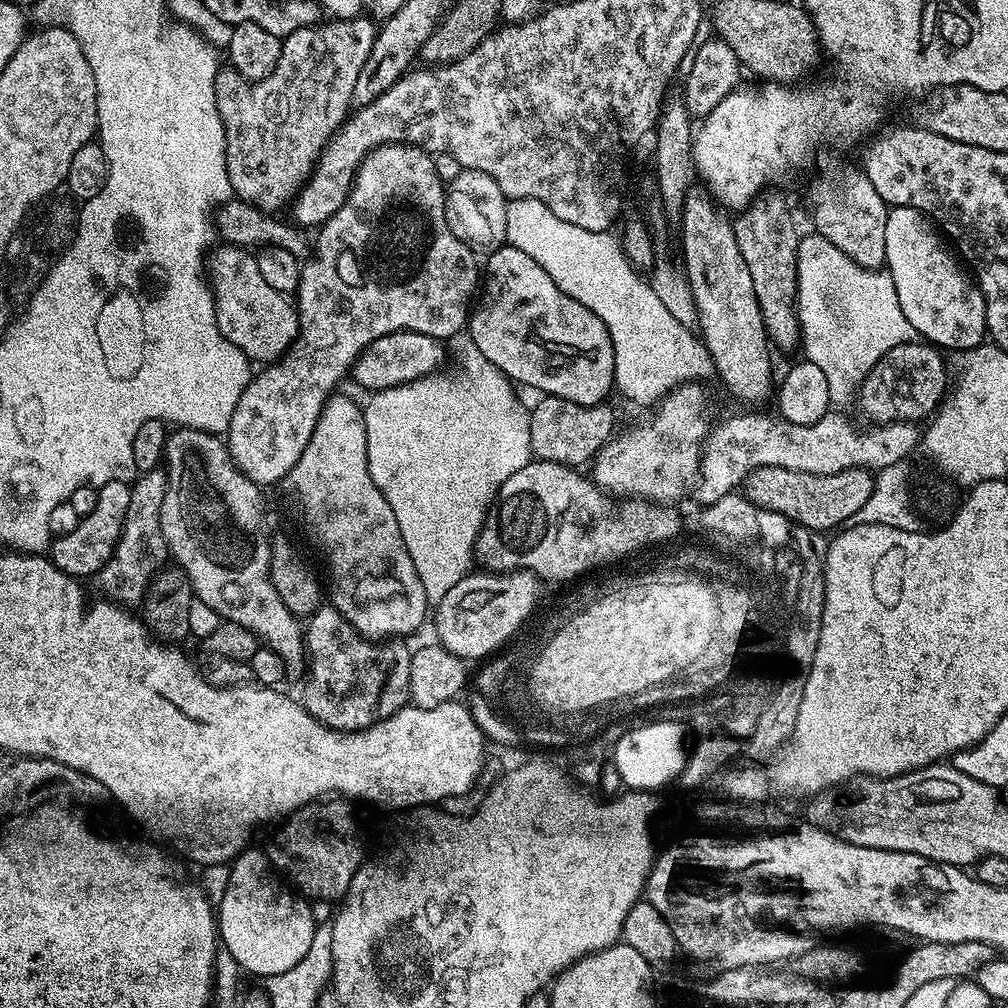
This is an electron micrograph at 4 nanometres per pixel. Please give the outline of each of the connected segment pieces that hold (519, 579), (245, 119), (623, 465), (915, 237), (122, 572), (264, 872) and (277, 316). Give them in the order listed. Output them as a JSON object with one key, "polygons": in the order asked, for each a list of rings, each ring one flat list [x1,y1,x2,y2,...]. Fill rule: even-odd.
{"polygons":[[[478,572,464,576,434,608,438,643,465,662,499,653,535,610,542,587,532,572]],[[367,15,353,20,329,19,314,28,294,30,294,34,287,36,282,44,282,58,266,78,244,80,231,66,217,71,214,94,226,138,230,186,239,199,271,214,277,211,275,208,287,209,295,201,300,189,308,183,324,147,350,115,354,86,358,74,362,74,362,66,366,66,366,58,370,58,377,31,377,21]],[[700,382,681,384,655,405,656,420,636,424,629,432,621,431,609,440,594,457,596,487,605,493,621,492,621,497,643,498,661,506,675,505,675,500,687,492,689,495,700,475,702,449,710,431,704,417,708,412,708,392,704,388]],[[889,207,886,218,884,263,890,278,894,278,894,290,898,294,898,306,902,306,902,314,906,314,906,322,910,322,910,326,914,326,917,337,923,338,927,343,941,350,979,348,981,344,985,343,988,330,984,295,980,292,980,285,969,273,967,276,960,269,961,261,951,251,948,253,944,249,943,243,945,244,945,241,942,239,941,233,937,231,933,221,924,213,913,208]],[[153,470,143,473,135,483,131,485,130,510,126,510,122,534,118,538,114,554,98,574,100,588,104,591,101,593,121,606,136,606,143,601,150,592,153,577,165,567,170,556,160,525,160,507,166,494,167,475,163,471]],[[249,846,230,864,229,885,226,886,225,896,218,903,219,939,222,941,223,947,228,948,235,962,238,962,238,966,247,975,249,972,252,976,267,978,286,974,286,970,290,970,290,966,298,966,302,962,302,958,306,958,306,950,310,950,310,942,314,942,318,921,316,921,315,914,312,913,311,906,313,907,307,899,297,895,273,871,268,863,267,855,261,849,259,852,256,846]],[[247,247,218,248,206,260,206,275,216,307,218,330,249,361,279,360,296,343,300,334,300,315,296,313,295,303,264,281,256,257]]]}

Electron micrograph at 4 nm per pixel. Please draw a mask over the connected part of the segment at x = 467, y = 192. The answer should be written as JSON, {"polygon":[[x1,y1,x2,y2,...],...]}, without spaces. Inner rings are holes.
{"polygon":[[457,171,452,184,447,185,444,205,446,206,446,222,450,230,467,248,477,254,491,254,506,244,506,206,508,200,502,194,498,182,490,178,490,174]]}

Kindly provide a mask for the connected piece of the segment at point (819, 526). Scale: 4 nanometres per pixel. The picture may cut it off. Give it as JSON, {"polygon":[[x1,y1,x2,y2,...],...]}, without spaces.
{"polygon":[[759,468,750,473,748,479,743,482,742,494,749,502,755,504,757,509,776,511,793,525,811,528,814,532,824,534,827,533,827,528,839,529,856,517,858,510,862,510,862,506,869,501,875,485,873,473,867,468,851,468,838,474,806,474,785,468]]}

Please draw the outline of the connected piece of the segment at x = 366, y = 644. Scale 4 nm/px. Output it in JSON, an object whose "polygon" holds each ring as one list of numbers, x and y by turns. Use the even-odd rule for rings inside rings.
{"polygon":[[321,606,312,613,306,624,304,634,304,642,306,645,306,679,304,684,304,696,302,695,302,703,306,711,316,719,320,724,325,724,327,728,332,728,336,732,362,732,365,728,370,728,390,718,399,708,405,707,410,700,410,662,412,661,413,649,407,648,407,643,401,642,399,639,392,638,387,642,377,642,369,640,367,636,361,636,359,632,354,630,354,626,350,626,350,622,346,622,346,618,331,606]]}

